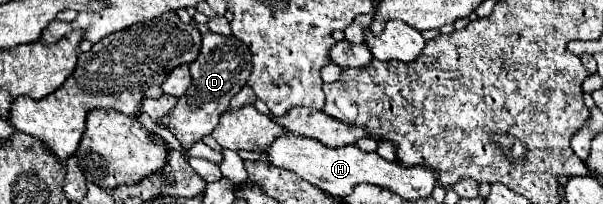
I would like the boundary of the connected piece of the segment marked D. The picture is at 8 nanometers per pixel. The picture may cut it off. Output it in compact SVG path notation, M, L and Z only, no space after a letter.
M206 33L202 35L202 49L194 63L190 63L192 83L188 91L178 97L178 105L170 115L162 119L162 127L166 127L182 145L184 151L188 151L196 141L200 141L204 135L210 135L214 127L218 125L220 115L228 109L230 99L244 87L252 73L252 57L250 49L242 41L238 41L234 35L224 37L218 33Z

